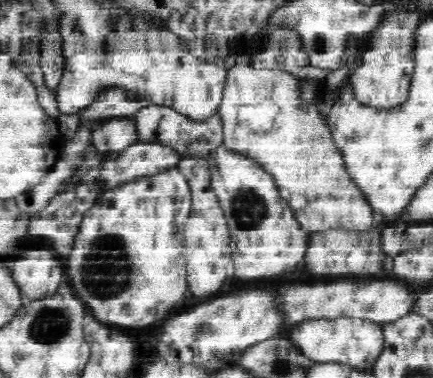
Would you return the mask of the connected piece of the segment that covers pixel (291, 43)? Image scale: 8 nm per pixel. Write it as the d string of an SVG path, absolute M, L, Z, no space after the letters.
M288 29L276 31L269 38L268 50L250 54L250 57L254 68L285 69L289 74L312 82L322 82L326 74L330 73L330 70L312 66L302 49L300 37Z

